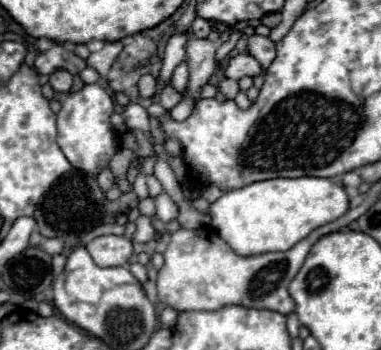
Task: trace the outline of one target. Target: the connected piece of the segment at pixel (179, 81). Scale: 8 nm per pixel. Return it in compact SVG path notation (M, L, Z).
M182 62L182 64L176 66L170 84L172 84L178 92L184 92L184 90L186 90L186 82L188 82L188 78L186 78L186 62Z

